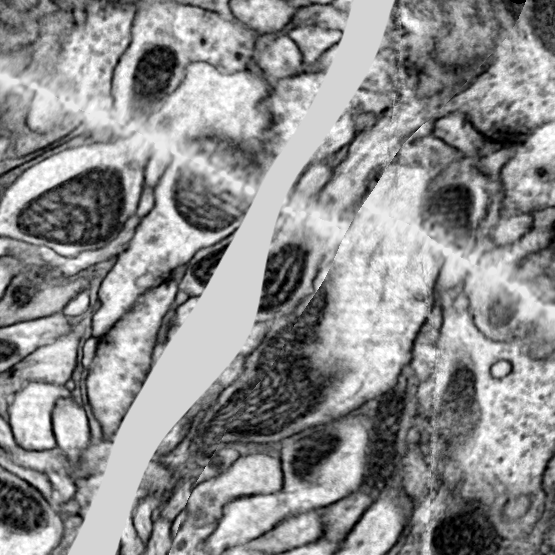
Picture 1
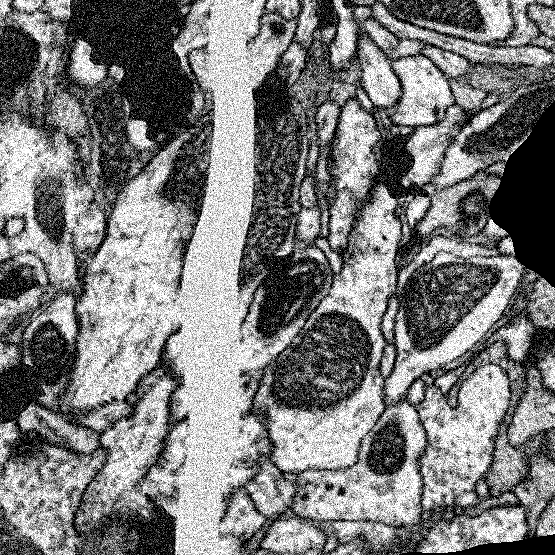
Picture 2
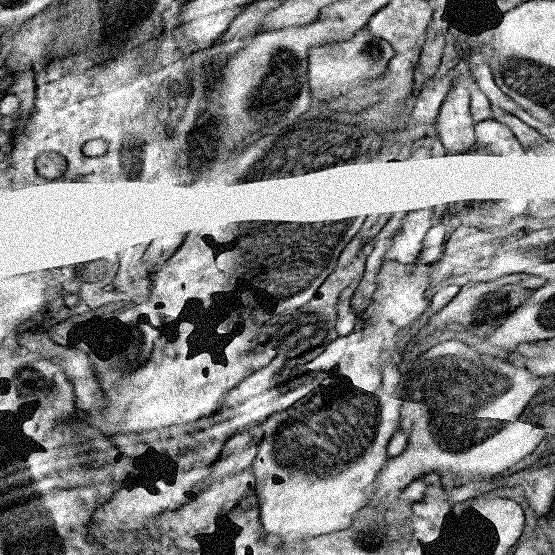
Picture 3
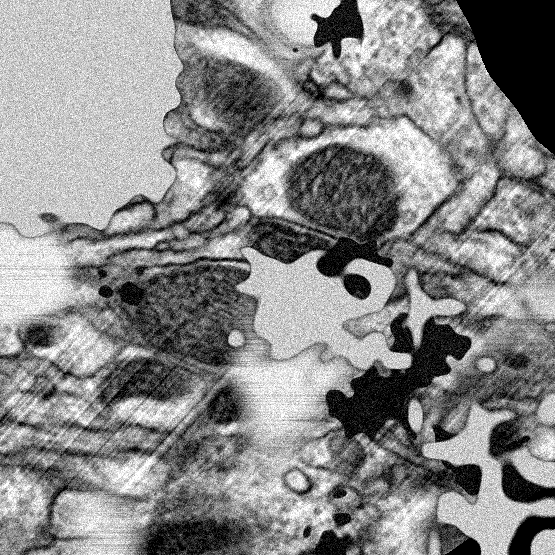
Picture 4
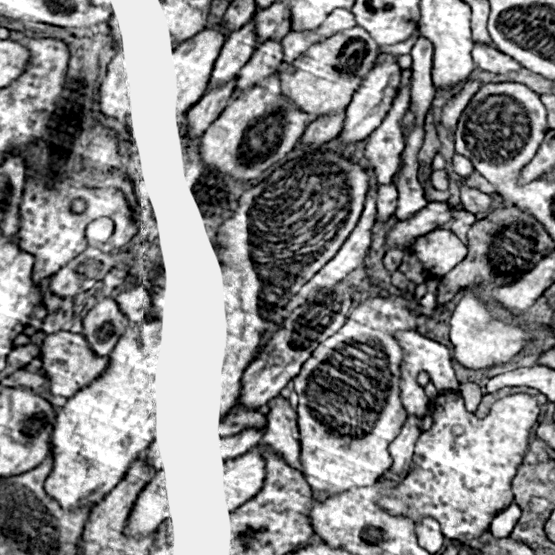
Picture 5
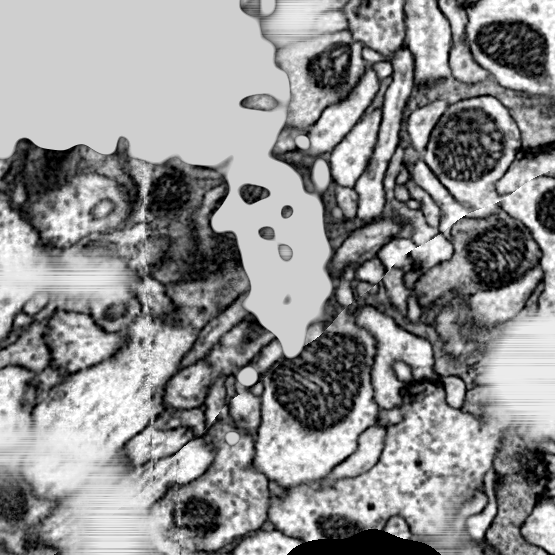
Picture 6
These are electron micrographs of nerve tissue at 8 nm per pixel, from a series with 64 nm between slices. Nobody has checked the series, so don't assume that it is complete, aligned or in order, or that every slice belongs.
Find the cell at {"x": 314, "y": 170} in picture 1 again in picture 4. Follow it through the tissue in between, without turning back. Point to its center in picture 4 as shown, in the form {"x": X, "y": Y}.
{"x": 416, "y": 258}

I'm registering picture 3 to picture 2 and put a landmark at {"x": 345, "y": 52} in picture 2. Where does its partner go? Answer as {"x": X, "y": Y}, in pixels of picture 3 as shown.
{"x": 436, "y": 96}

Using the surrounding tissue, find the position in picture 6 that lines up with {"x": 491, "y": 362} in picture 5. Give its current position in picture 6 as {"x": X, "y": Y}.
{"x": 475, "y": 357}

